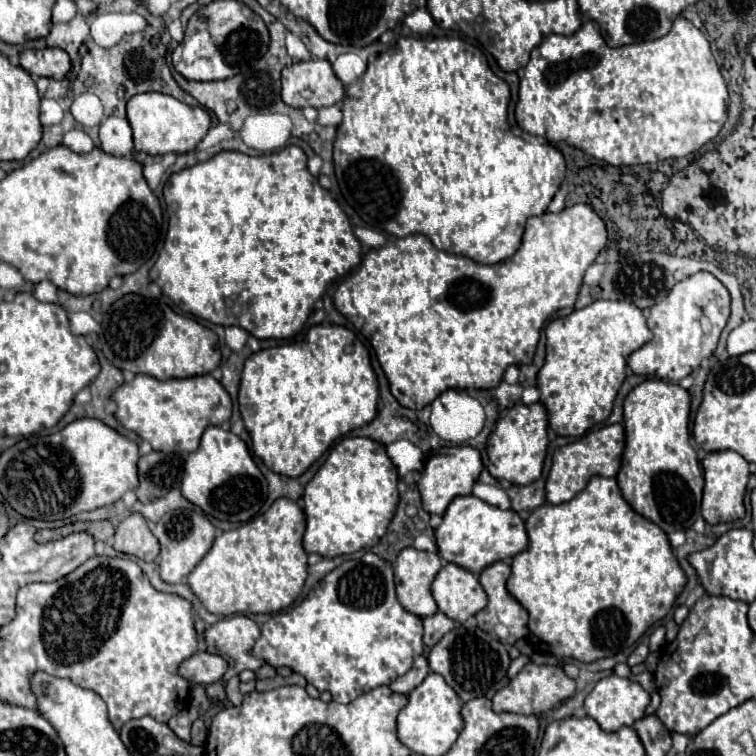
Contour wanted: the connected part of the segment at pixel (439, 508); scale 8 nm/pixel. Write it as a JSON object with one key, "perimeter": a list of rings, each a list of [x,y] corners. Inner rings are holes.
{"perimeter":[[[452,446],[452,450],[448,450],[448,452],[430,456],[422,470],[422,476],[418,480],[418,490],[422,496],[424,510],[430,514],[444,514],[448,504],[456,496],[466,496],[472,492],[472,486],[478,480],[480,472],[482,472],[480,452],[472,446]]]}

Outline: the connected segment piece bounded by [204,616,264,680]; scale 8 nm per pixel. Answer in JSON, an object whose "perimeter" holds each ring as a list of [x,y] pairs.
{"perimeter":[[[246,616],[222,618],[204,630],[206,646],[214,648],[228,662],[224,680],[238,676],[242,670],[258,670],[264,664],[264,660],[258,660],[258,664],[254,664],[256,660],[250,656],[250,650],[258,636],[258,626]]]}

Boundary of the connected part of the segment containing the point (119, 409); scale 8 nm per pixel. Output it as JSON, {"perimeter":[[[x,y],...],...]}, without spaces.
{"perimeter":[[[136,374],[132,382],[122,384],[112,392],[112,400],[116,402],[116,420],[126,430],[136,432],[142,440],[150,442],[154,450],[164,452],[194,452],[206,426],[218,426],[232,414],[228,392],[210,374],[164,382],[146,374]]]}

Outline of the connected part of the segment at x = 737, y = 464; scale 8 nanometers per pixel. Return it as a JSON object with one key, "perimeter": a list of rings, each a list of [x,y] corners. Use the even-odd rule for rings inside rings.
{"perimeter":[[[724,450],[724,452],[710,452],[704,460],[702,460],[702,468],[704,468],[704,498],[702,498],[702,516],[708,524],[720,524],[720,522],[732,522],[732,520],[740,520],[744,516],[744,492],[746,492],[746,484],[748,484],[748,462],[732,450]]]}

